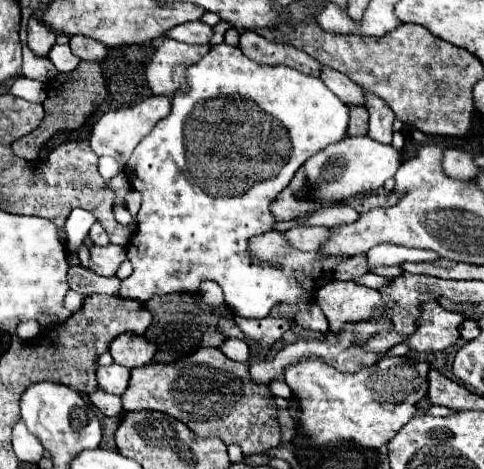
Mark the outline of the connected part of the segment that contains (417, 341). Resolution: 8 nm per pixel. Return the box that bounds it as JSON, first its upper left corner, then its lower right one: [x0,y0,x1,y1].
[406,303,464,351]

